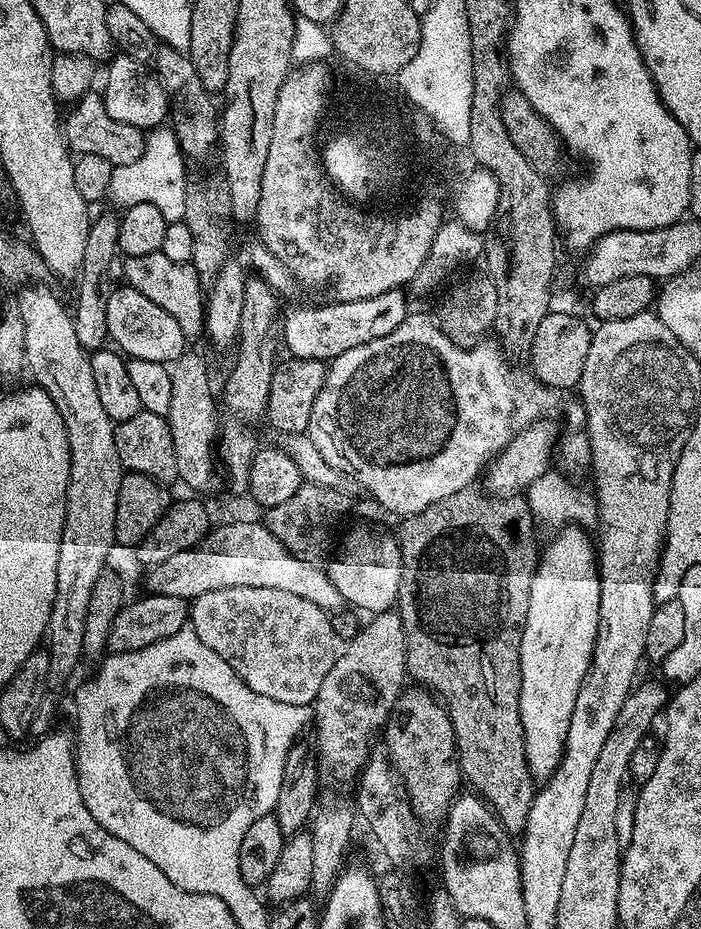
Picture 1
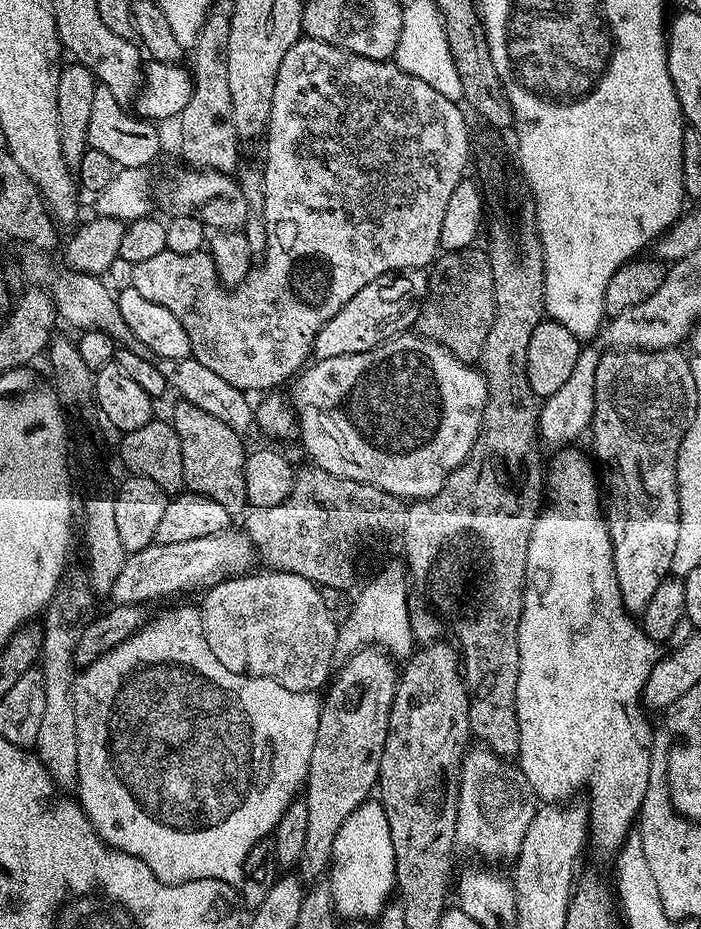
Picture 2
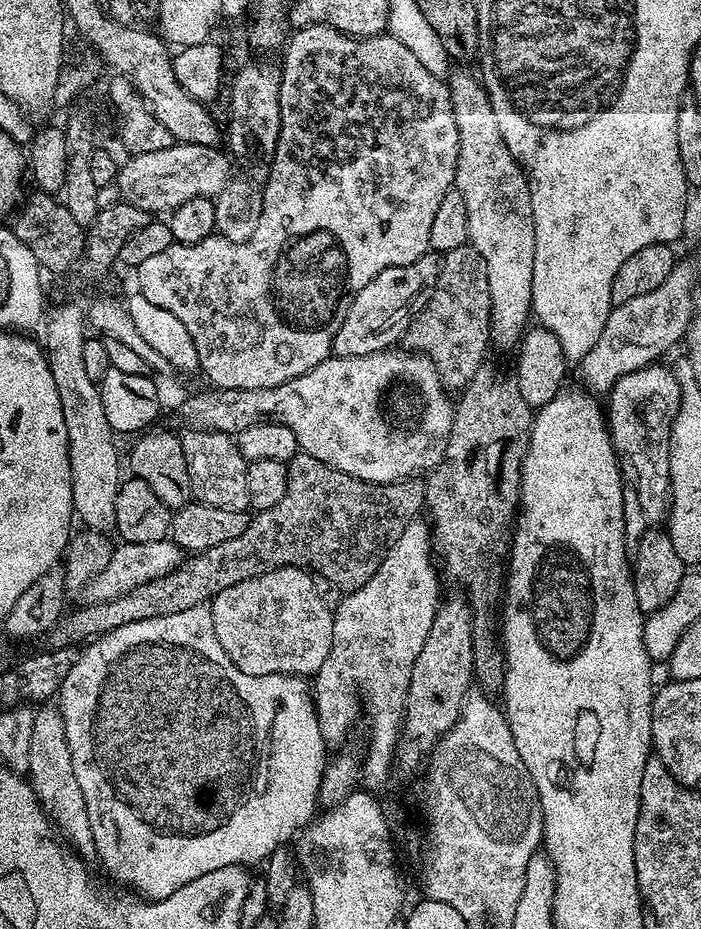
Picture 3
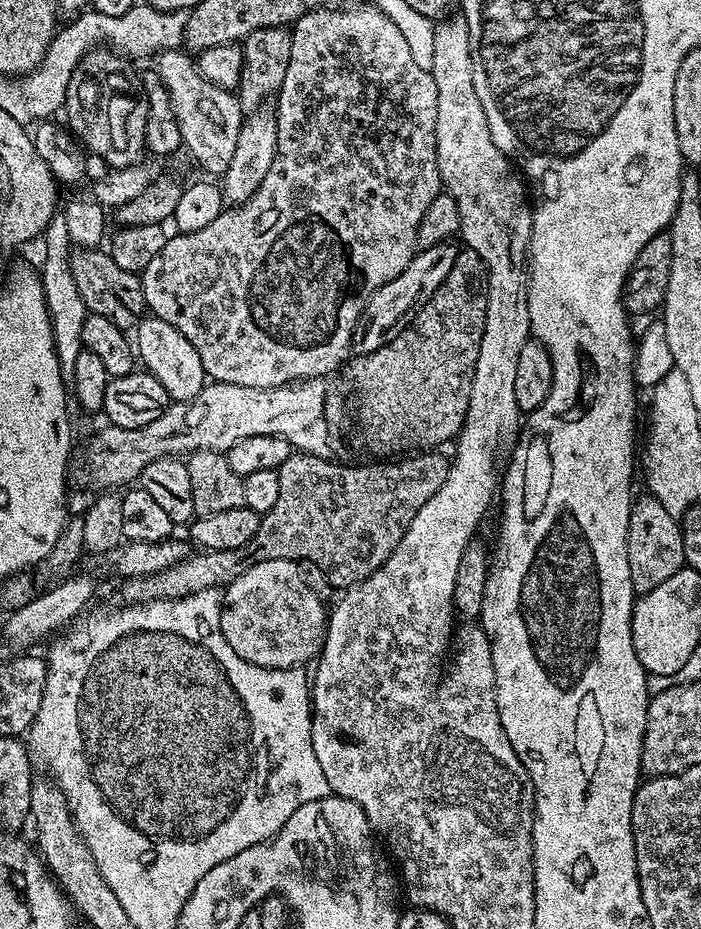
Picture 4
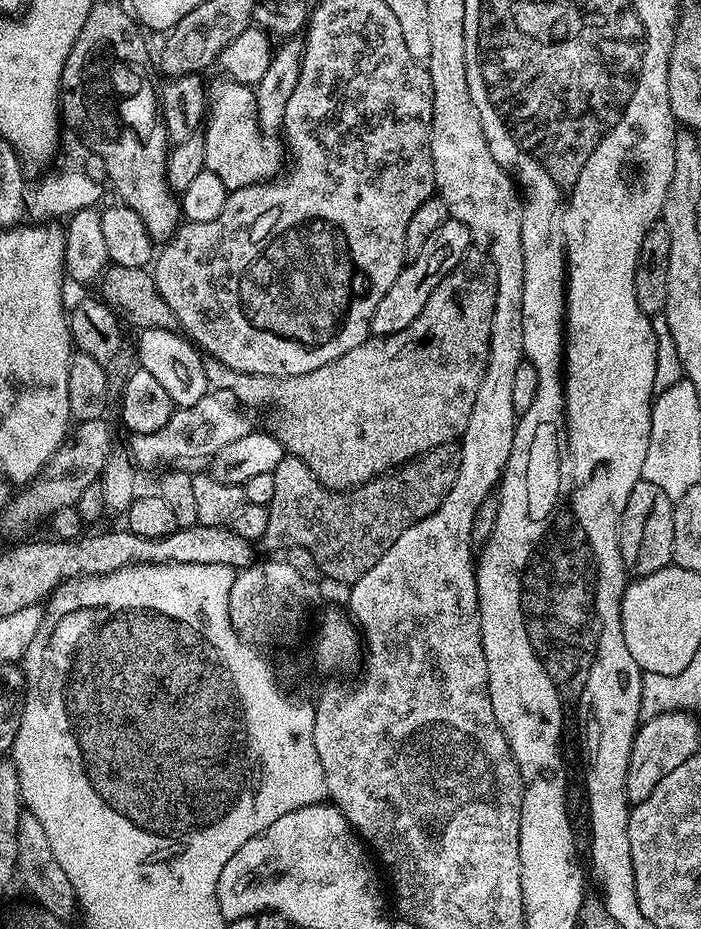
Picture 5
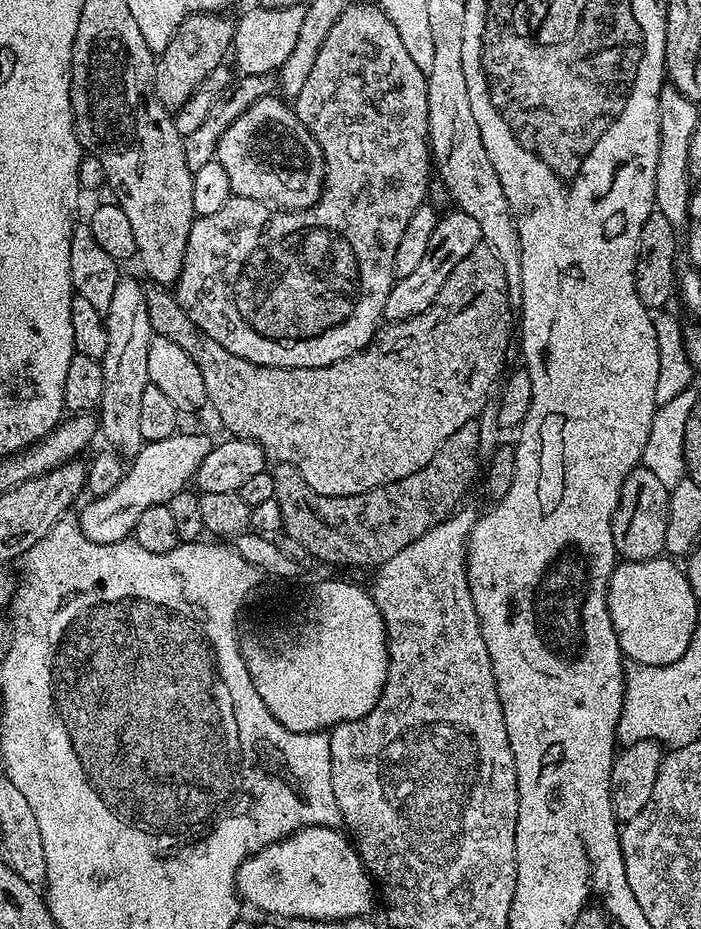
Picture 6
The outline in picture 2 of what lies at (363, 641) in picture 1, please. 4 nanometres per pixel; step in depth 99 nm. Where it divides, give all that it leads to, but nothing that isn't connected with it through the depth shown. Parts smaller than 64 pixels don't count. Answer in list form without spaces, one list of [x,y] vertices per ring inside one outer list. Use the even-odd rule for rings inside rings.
[[[363,648],[339,665],[334,679],[323,693],[318,718],[318,738],[314,738],[314,754],[310,754],[308,779],[302,789],[302,799],[308,809],[306,850],[302,850],[298,875],[305,882],[315,881],[325,875],[332,858],[334,838],[338,830],[342,830],[342,822],[346,822],[346,818],[350,818],[350,814],[354,814],[354,810],[358,810],[358,806],[362,806],[377,787],[382,766],[382,746],[386,746],[390,710],[398,679],[398,668],[392,664],[395,664],[393,657],[383,648]]]

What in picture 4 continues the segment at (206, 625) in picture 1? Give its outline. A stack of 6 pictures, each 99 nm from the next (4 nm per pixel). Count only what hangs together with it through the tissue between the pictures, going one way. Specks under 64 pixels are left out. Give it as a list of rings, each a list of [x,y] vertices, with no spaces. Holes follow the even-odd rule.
[[[271,560],[250,566],[223,589],[220,629],[234,646],[234,654],[263,668],[300,668],[311,665],[324,647],[326,608],[322,596],[302,582],[294,560]]]

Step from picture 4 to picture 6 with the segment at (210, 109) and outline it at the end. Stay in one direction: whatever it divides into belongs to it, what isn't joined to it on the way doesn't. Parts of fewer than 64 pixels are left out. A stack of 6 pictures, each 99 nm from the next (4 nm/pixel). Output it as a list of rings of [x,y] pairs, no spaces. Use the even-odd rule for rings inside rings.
[[[275,95],[261,96],[259,100],[233,122],[218,142],[216,160],[226,170],[226,178],[230,178],[230,186],[234,196],[245,196],[261,200],[277,210],[297,212],[303,208],[314,206],[324,189],[324,155],[318,142],[302,126],[291,107],[284,104],[283,99]]]

